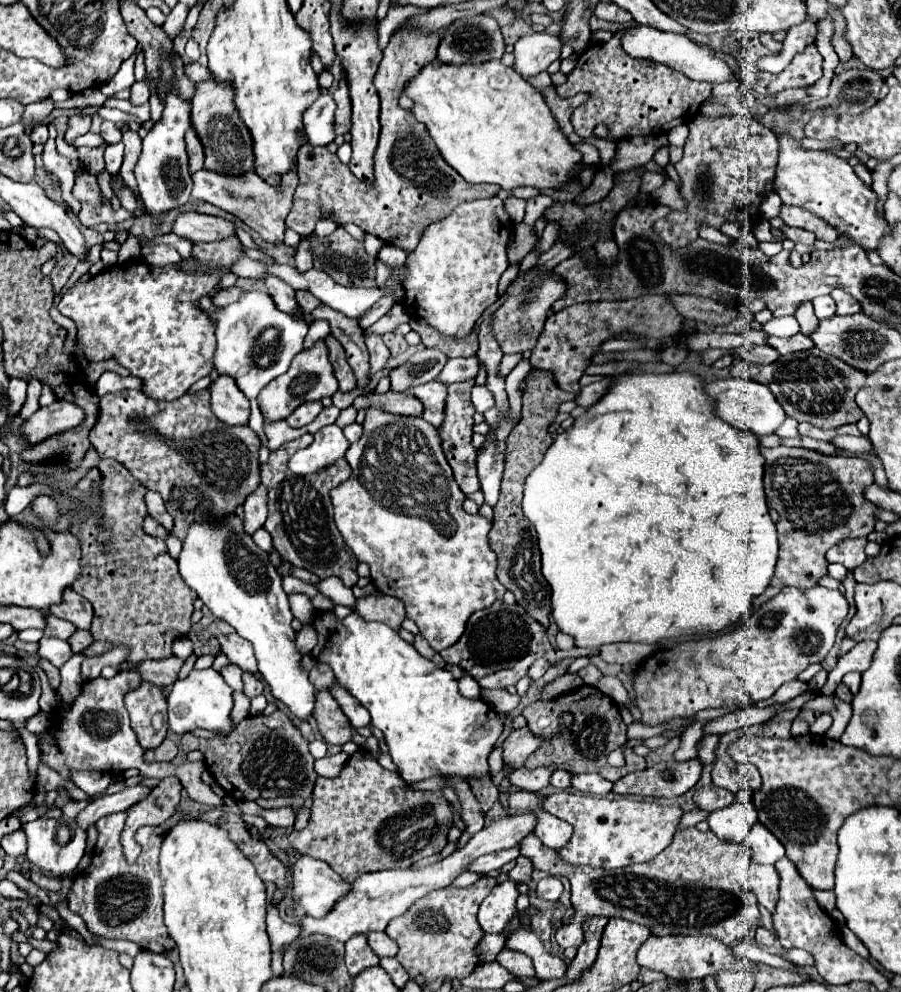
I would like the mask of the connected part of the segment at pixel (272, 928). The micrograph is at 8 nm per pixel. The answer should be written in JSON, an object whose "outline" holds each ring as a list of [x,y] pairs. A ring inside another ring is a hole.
{"outline":[[[273,882],[266,883],[267,894],[267,933],[271,942],[272,963],[271,968],[274,976],[282,976],[284,968],[282,965],[283,948],[293,942],[300,933],[300,927],[294,924],[287,924],[280,916],[278,909],[271,904],[271,898],[275,893],[276,886]]]}

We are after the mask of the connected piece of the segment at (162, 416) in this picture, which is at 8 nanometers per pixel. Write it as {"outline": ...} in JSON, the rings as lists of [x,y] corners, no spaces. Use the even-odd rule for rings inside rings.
{"outline":[[[207,388],[173,402],[147,398],[141,390],[107,394],[89,440],[101,458],[123,464],[145,488],[163,496],[175,522],[173,534],[181,542],[193,522],[227,518],[259,486],[257,434],[249,426],[229,426],[213,416]]]}

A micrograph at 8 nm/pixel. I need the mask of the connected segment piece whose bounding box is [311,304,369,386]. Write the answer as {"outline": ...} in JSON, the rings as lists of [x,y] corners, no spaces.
{"outline":[[[319,304],[311,316],[315,320],[327,320],[331,326],[331,334],[341,342],[347,354],[347,362],[353,368],[353,374],[357,378],[359,386],[365,386],[369,382],[367,370],[369,370],[369,352],[363,340],[363,332],[359,332],[359,324],[353,318],[343,316],[341,312],[335,312],[333,308],[327,308],[325,304]]]}

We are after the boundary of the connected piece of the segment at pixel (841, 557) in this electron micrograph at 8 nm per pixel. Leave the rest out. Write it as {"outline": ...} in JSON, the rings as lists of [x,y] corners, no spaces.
{"outline":[[[849,538],[849,540],[843,540],[843,542],[835,544],[833,548],[829,548],[827,560],[829,562],[839,562],[847,570],[853,570],[859,564],[863,564],[865,558],[867,558],[865,556],[865,544],[867,544],[867,538]]]}

